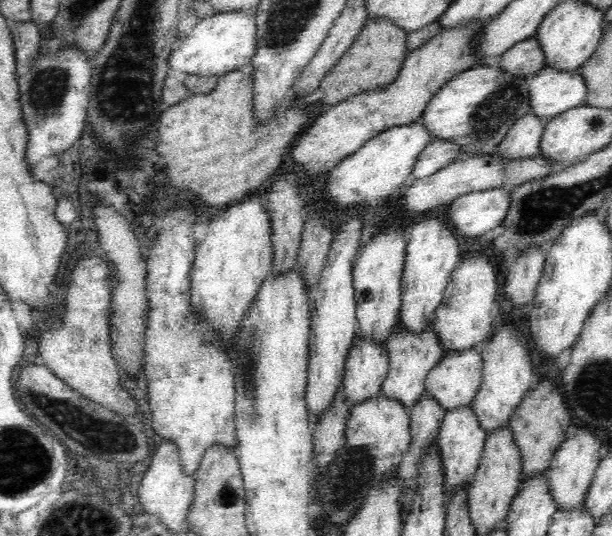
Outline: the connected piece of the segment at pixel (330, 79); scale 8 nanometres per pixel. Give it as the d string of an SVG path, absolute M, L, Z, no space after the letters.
M388 16L370 17L357 32L349 47L321 78L319 89L325 96L320 102L325 106L332 105L360 91L383 87L392 82L409 53L408 33Z

